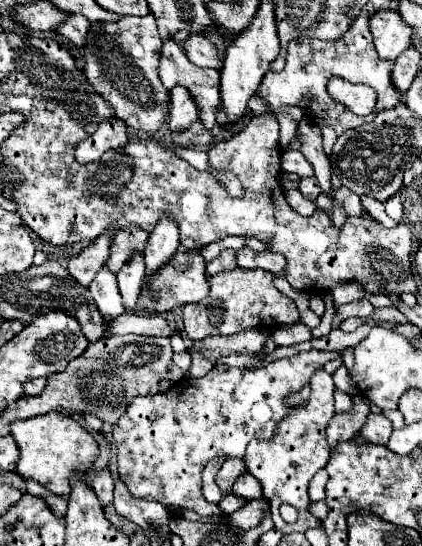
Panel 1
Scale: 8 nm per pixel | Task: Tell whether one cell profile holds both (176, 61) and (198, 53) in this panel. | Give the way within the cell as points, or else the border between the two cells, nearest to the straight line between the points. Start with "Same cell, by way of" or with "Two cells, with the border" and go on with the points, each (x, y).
Two cells, with the border (181, 43), (191, 63), (194, 63), (197, 67), (213, 68), (220, 72)

